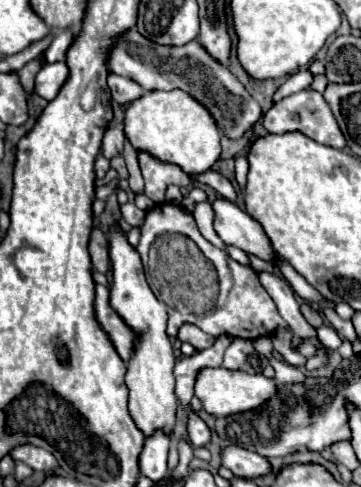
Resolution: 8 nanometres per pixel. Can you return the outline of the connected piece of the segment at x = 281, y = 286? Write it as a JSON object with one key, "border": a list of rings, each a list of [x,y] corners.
{"border":[[[258,272],[258,278],[260,278],[260,284],[264,286],[264,290],[270,294],[270,298],[274,300],[280,316],[288,322],[288,326],[292,328],[294,334],[298,334],[300,338],[312,342],[314,346],[322,348],[320,342],[316,340],[316,332],[314,328],[304,320],[302,312],[300,312],[300,306],[294,298],[294,290],[290,288],[290,284],[280,278],[278,274],[274,272]]]}

